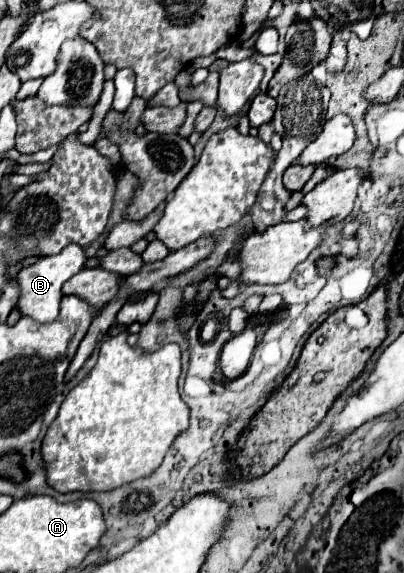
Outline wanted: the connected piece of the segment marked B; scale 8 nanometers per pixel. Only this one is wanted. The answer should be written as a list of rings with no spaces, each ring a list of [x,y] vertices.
[[[68,245],[58,255],[48,255],[48,259],[38,259],[36,263],[24,267],[18,275],[20,279],[20,313],[28,315],[40,323],[52,323],[60,313],[60,299],[64,297],[62,285],[74,277],[86,265],[86,251],[80,245]]]

